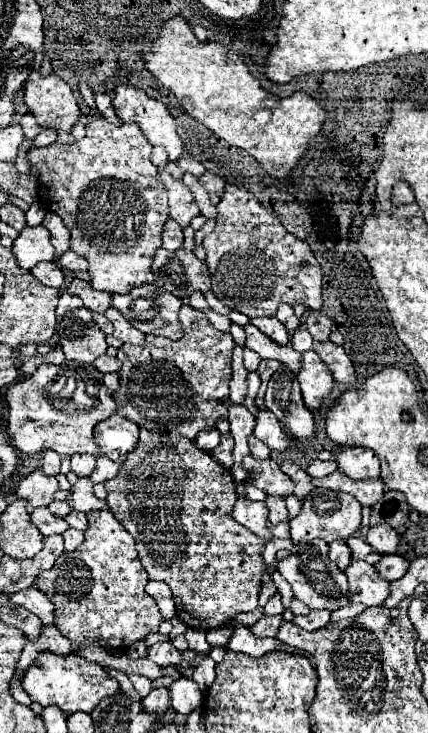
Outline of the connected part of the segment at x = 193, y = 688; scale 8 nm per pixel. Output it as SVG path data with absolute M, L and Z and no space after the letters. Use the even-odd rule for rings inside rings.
M184 676L170 684L170 696L172 696L172 708L184 716L188 716L192 710L196 710L204 698L198 684Z

